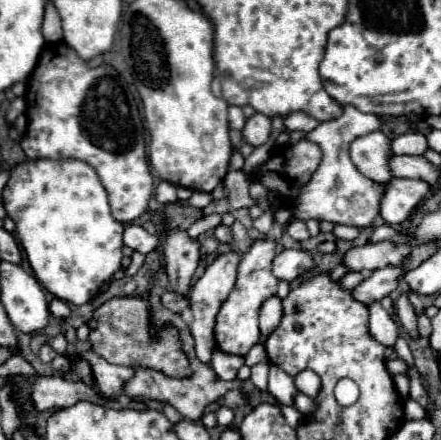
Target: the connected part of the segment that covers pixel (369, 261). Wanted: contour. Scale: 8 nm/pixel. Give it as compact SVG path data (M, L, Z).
M381 241L381 243L367 243L363 247L353 247L345 253L343 263L351 269L351 271L375 271L387 265L397 265L401 263L401 259L405 259L411 249L415 245L393 245L389 241Z

